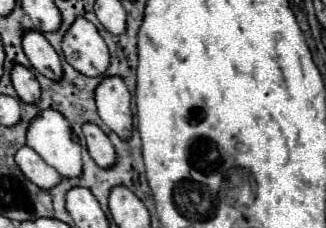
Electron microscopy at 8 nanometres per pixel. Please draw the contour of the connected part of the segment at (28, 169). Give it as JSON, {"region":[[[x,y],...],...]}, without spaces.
{"region":[[[22,146],[16,152],[16,164],[22,170],[22,174],[42,190],[50,190],[62,180],[62,176],[56,170],[52,170],[52,166],[48,166],[30,146]]]}

